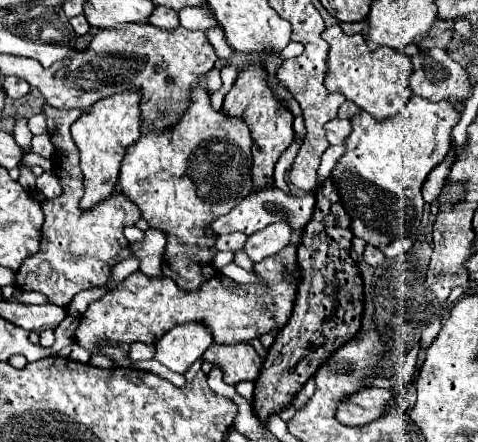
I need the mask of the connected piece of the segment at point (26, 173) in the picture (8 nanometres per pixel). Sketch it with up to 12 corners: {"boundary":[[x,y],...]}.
{"boundary":[[21,165],[19,183],[25,189],[35,187],[35,175],[31,167]]}

